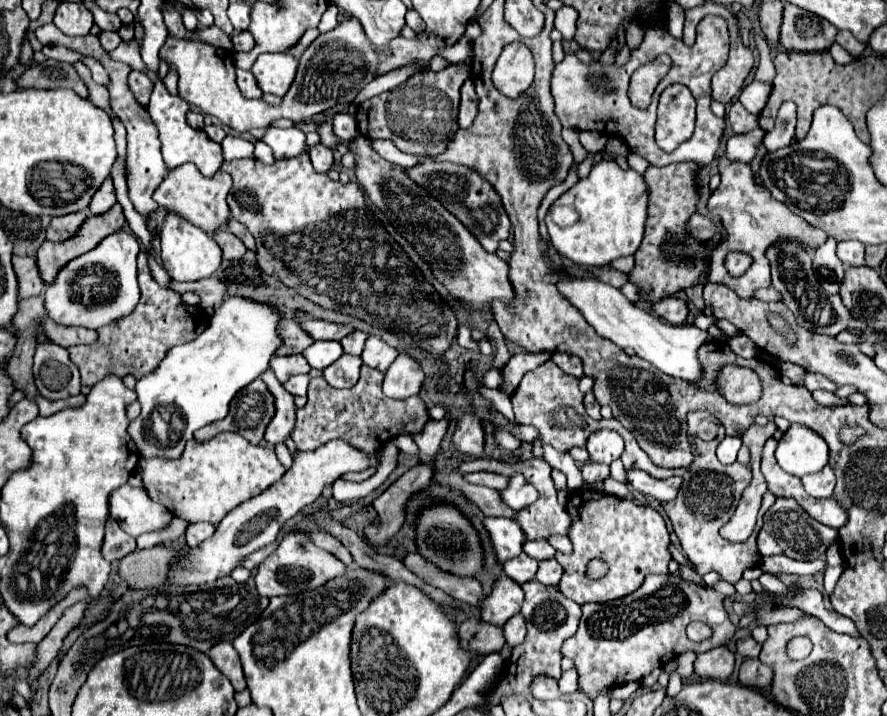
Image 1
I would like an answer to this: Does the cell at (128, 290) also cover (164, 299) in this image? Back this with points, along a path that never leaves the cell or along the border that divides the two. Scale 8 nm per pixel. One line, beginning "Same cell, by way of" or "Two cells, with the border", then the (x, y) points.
Two cells, with the border (96, 330), (124, 316), (128, 316), (138, 305), (141, 294), (139, 282), (137, 281), (137, 257), (142, 247)

